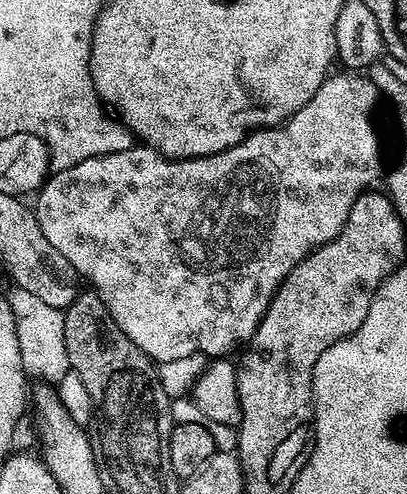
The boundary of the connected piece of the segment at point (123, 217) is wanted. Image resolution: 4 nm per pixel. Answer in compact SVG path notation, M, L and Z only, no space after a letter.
M342 71L342 76L330 74L315 90L315 98L295 113L290 120L275 128L258 128L249 133L244 140L231 146L225 152L213 156L192 156L189 160L175 160L164 156L148 146L134 146L119 154L107 154L87 158L62 172L53 172L36 193L35 211L37 221L43 230L43 236L67 262L76 270L78 277L90 280L92 291L100 296L109 307L109 313L115 318L119 330L135 342L158 365L173 359L187 358L201 353L206 358L221 358L232 348L240 349L255 334L271 298L277 287L295 270L302 258L314 248L331 242L343 230L351 214L355 198L370 187L369 184L381 172L381 140L377 137L377 128L373 125L373 115L377 112L379 93L375 85L365 74Z

